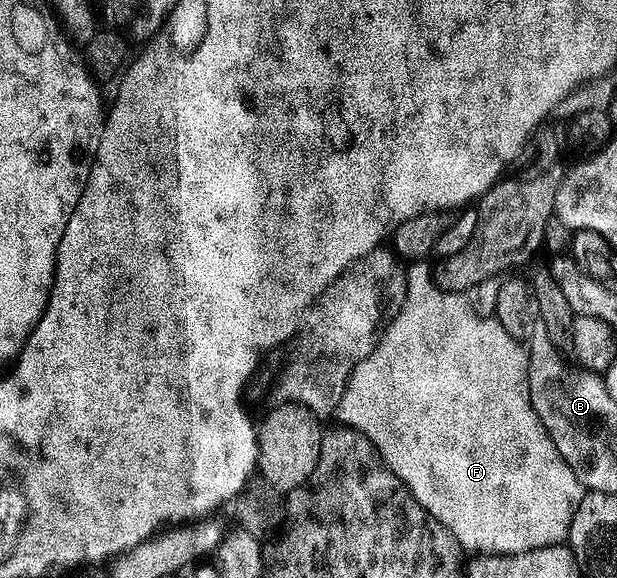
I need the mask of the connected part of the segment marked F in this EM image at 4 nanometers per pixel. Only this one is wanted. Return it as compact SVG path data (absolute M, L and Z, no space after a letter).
M412 263L407 266L406 272L408 274L408 290L404 296L402 307L395 310L394 316L387 322L374 351L370 355L366 355L366 359L362 359L362 363L358 363L358 367L354 367L354 371L346 383L346 391L342 395L342 403L338 403L336 408L335 416L338 418L339 424L346 425L349 429L357 429L359 433L370 438L380 456L383 457L385 465L391 469L392 473L401 477L404 485L418 499L418 503L422 503L425 511L431 517L437 517L469 554L525 553L531 549L561 544L568 536L572 516L586 490L566 463L566 459L562 459L562 455L558 451L558 447L554 447L546 427L540 422L536 412L532 410L530 387L528 386L527 348L519 340L509 335L495 316L478 316L468 302L467 296L458 293L443 293L434 283L434 273L429 266L427 269L424 263Z

